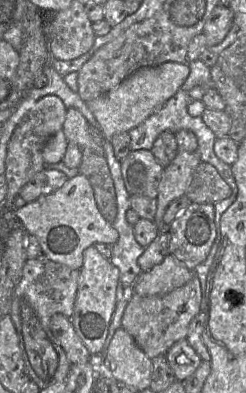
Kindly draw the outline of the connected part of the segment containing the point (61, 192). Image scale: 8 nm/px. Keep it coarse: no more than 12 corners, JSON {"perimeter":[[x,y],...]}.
{"perimeter":[[89,180],[16,208],[50,260],[80,269],[83,251],[115,244]]}

